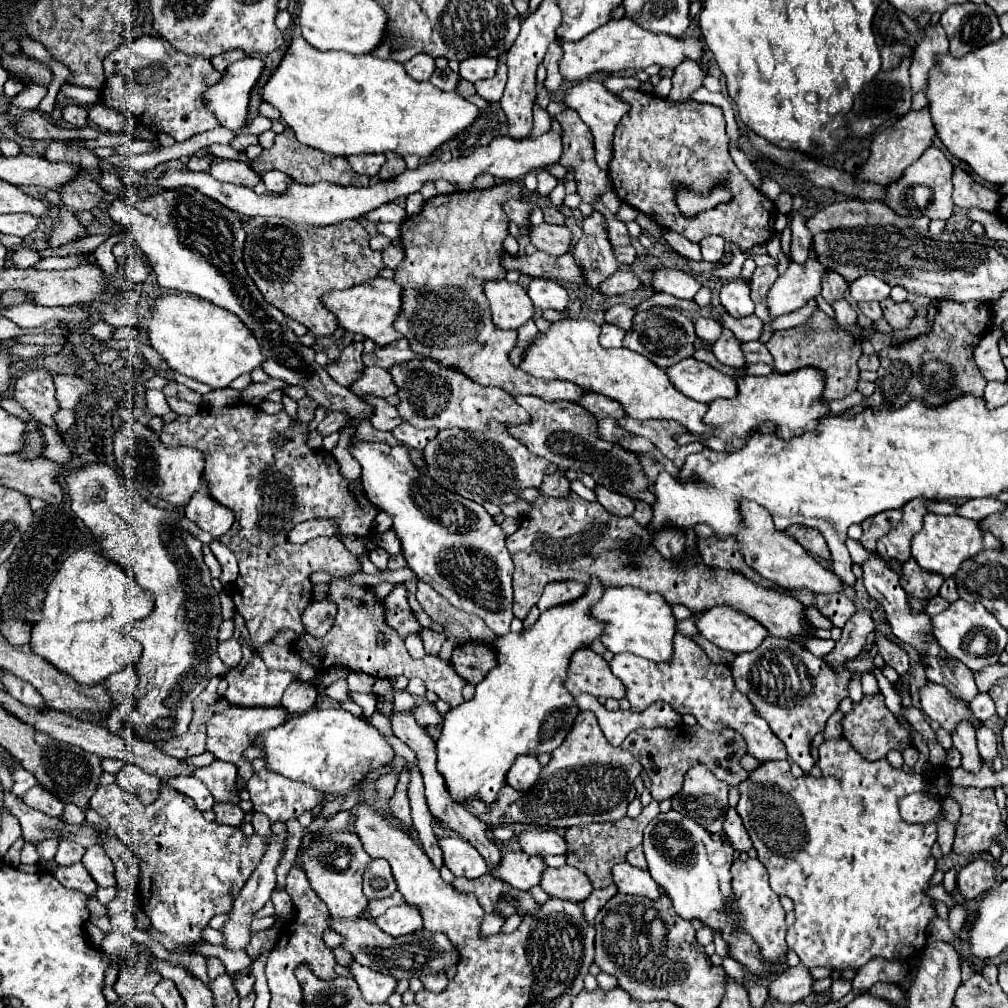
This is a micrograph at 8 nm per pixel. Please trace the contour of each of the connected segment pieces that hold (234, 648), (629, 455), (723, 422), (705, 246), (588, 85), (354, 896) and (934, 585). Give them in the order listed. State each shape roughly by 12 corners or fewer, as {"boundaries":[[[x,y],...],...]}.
{"boundaries":[[[235,638],[217,646],[217,656],[227,668],[239,664],[241,644]],[[515,396],[531,454],[619,494],[647,490],[633,452],[597,438],[573,402]],[[813,368],[745,376],[737,396],[707,404],[713,430],[677,442],[725,440],[773,422],[809,432],[827,414]],[[709,236],[699,242],[701,256],[707,262],[717,262],[723,256],[725,240]],[[595,80],[565,90],[595,138],[595,160],[607,170],[611,140],[629,104]],[[313,832],[295,864],[337,918],[367,906],[357,834]],[[913,558],[903,564],[901,588],[917,600],[939,594],[943,578],[923,572]]]}

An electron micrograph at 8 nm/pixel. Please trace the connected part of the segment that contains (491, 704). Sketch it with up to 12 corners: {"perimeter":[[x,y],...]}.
{"perimeter":[[577,602],[497,638],[499,664],[445,714],[453,802],[495,802],[517,756],[579,714],[571,654],[603,632]]}

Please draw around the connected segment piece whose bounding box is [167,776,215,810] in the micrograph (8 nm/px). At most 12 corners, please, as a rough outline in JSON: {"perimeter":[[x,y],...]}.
{"perimeter":[[193,776],[169,778],[171,790],[189,796],[199,810],[215,802],[205,784]]}

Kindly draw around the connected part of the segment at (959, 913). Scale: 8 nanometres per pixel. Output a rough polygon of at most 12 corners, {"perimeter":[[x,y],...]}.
{"perimeter":[[963,904],[949,912],[953,932],[963,932],[967,926],[967,910]]}

